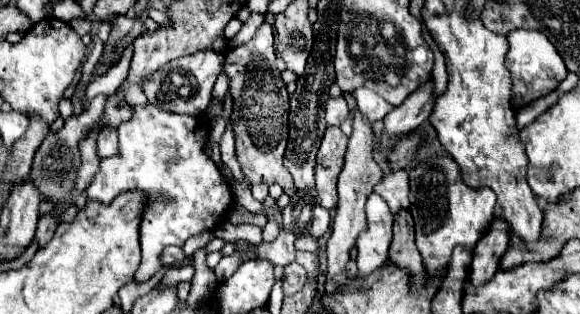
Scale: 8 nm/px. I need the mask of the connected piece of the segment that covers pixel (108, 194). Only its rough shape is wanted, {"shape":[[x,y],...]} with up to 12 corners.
{"shape":[[133,105],[89,199],[141,189],[143,259],[221,223],[233,195],[205,115]]}

